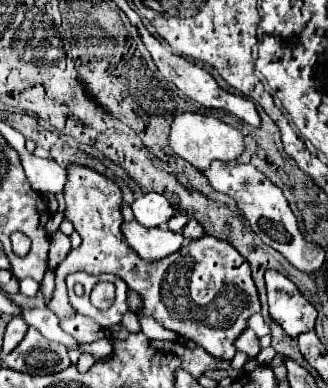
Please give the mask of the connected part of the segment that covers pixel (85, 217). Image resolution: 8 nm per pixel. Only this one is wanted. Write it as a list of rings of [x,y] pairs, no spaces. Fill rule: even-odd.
[[[71,165],[67,169],[67,185],[63,189],[63,197],[67,203],[65,217],[75,225],[75,231],[83,241],[77,249],[71,249],[57,267],[57,285],[49,309],[59,319],[75,315],[75,309],[69,305],[65,284],[65,277],[69,273],[111,273],[123,279],[129,289],[141,297],[141,317],[153,317],[165,329],[195,341],[215,359],[233,359],[233,341],[245,329],[247,319],[253,313],[259,313],[261,303],[251,279],[249,263],[227,241],[203,235],[201,239],[189,241],[177,253],[161,261],[141,261],[121,237],[121,191],[113,181],[93,169]]]

